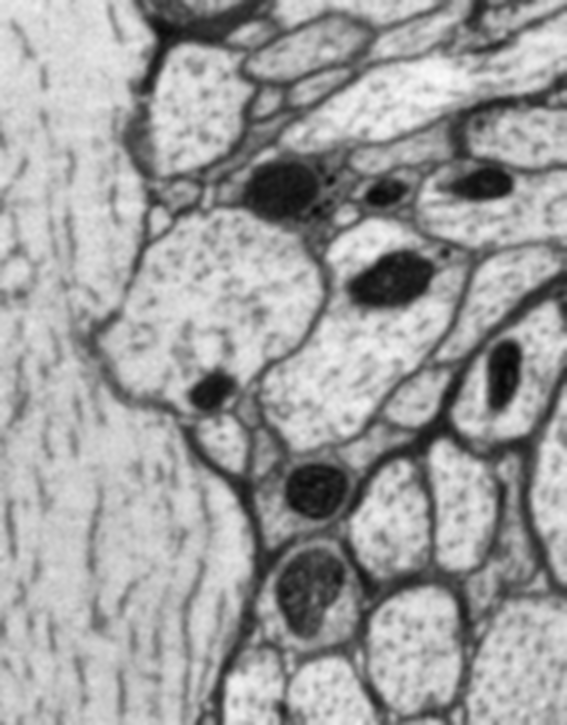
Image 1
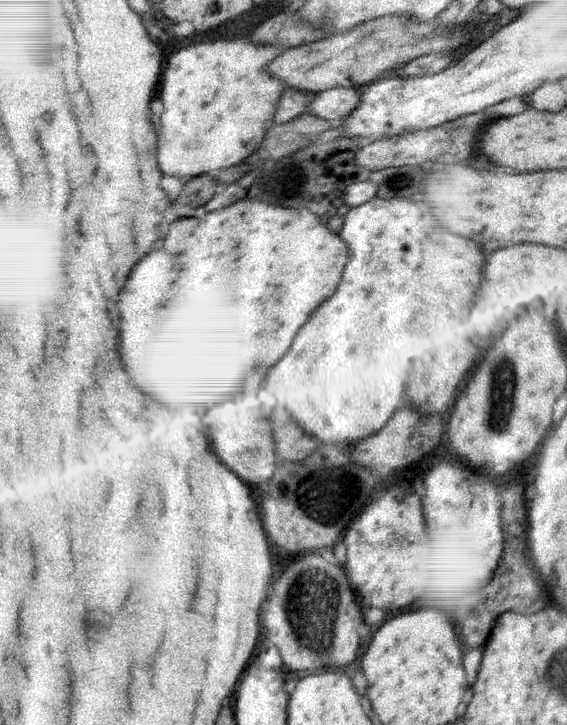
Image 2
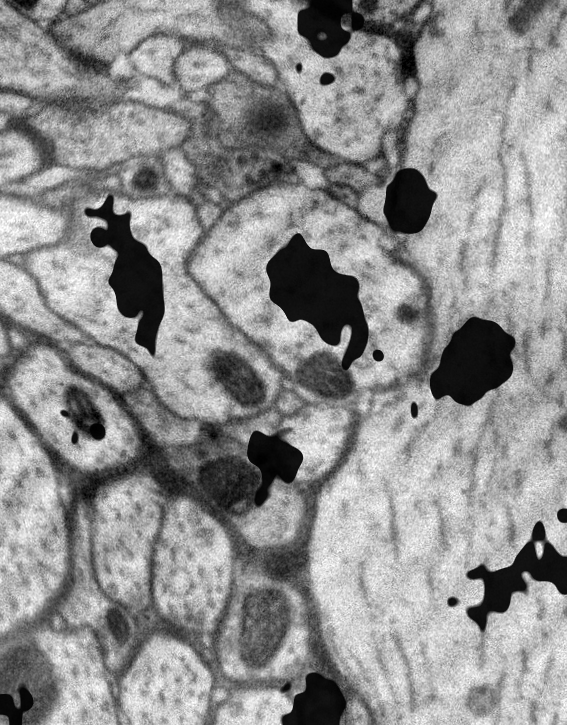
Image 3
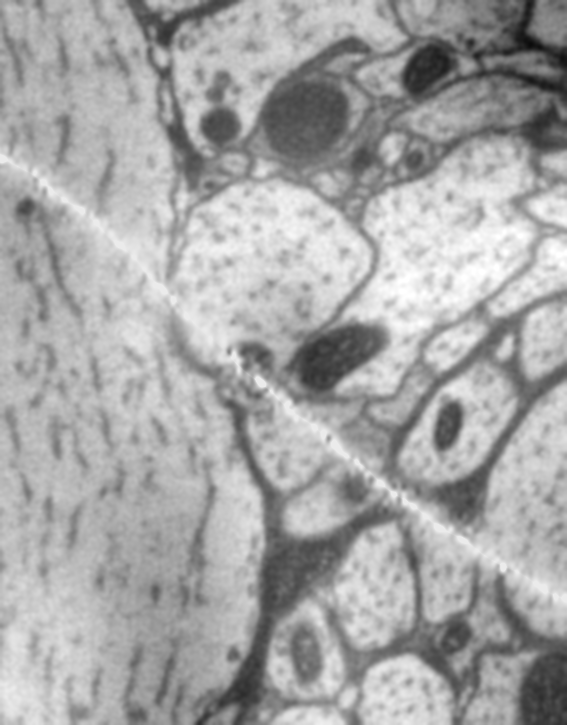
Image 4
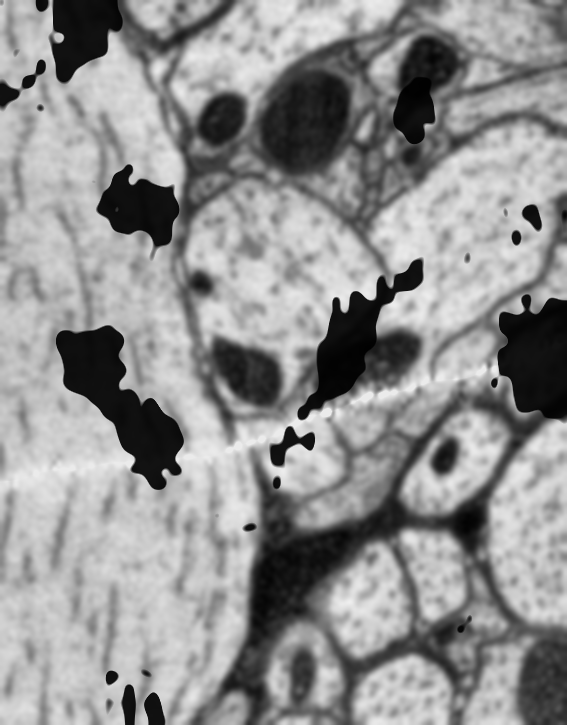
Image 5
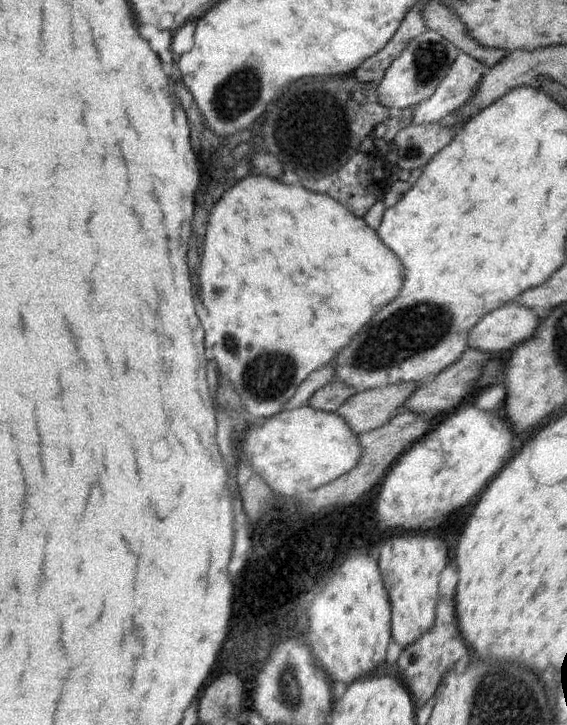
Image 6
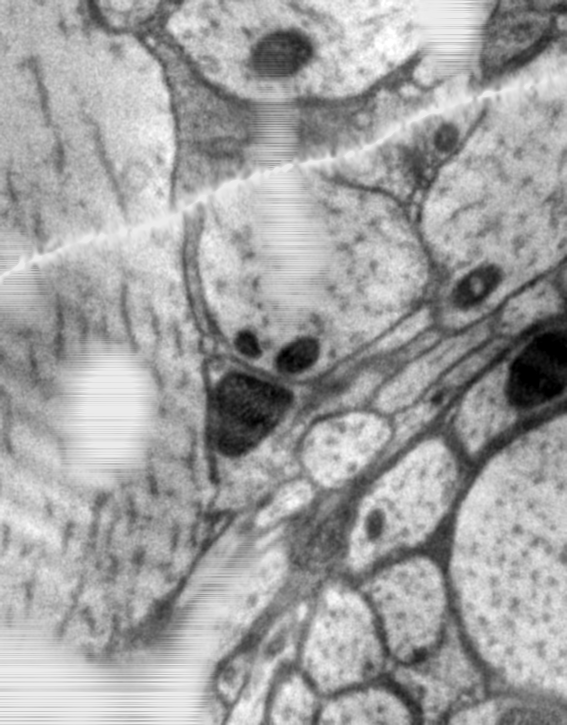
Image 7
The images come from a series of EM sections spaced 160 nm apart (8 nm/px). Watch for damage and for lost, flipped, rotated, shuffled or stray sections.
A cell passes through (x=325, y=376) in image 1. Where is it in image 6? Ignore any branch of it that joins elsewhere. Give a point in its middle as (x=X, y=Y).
(x=489, y=215)

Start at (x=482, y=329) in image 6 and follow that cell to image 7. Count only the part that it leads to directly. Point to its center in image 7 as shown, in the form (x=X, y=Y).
(x=542, y=302)

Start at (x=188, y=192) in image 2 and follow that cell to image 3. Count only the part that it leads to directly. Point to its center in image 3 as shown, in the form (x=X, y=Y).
(x=351, y=175)

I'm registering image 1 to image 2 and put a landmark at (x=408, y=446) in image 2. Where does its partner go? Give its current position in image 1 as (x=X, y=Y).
(x=402, y=440)

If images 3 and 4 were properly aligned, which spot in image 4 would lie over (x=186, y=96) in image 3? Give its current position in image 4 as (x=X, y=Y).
(x=375, y=101)

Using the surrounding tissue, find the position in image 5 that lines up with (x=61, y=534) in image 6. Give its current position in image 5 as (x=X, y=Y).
(x=67, y=524)

